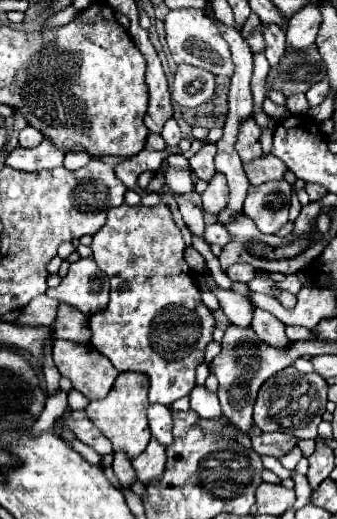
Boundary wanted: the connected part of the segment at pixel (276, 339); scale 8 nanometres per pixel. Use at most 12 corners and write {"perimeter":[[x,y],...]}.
{"perimeter":[[261,308],[253,330],[261,342],[285,350],[285,324]]}

